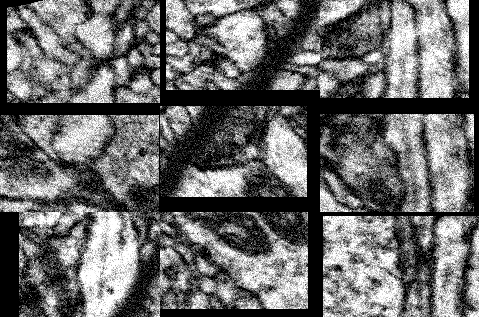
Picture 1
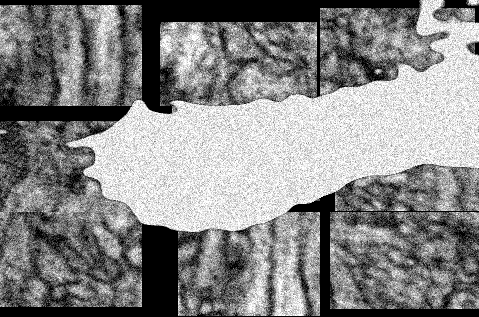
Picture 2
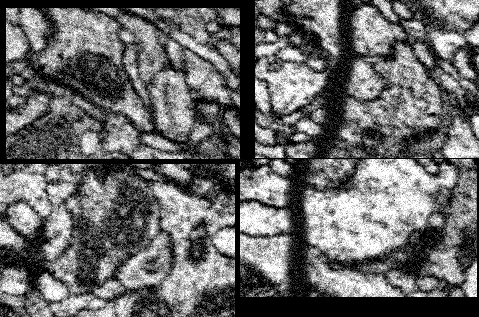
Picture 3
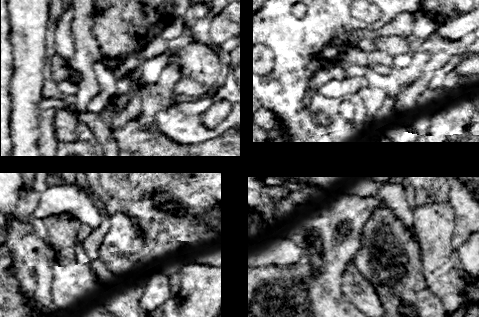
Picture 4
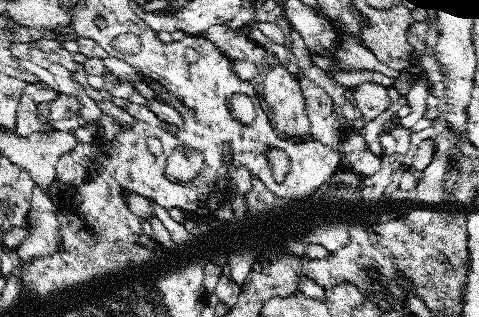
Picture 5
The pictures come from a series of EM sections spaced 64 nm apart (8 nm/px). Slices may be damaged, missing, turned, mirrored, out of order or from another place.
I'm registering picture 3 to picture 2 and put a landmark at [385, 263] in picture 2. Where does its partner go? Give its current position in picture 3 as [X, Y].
[191, 28]

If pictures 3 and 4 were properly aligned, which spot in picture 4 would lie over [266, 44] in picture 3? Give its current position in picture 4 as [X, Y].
[352, 81]

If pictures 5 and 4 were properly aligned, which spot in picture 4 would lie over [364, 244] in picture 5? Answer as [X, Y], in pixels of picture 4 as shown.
[34, 292]

